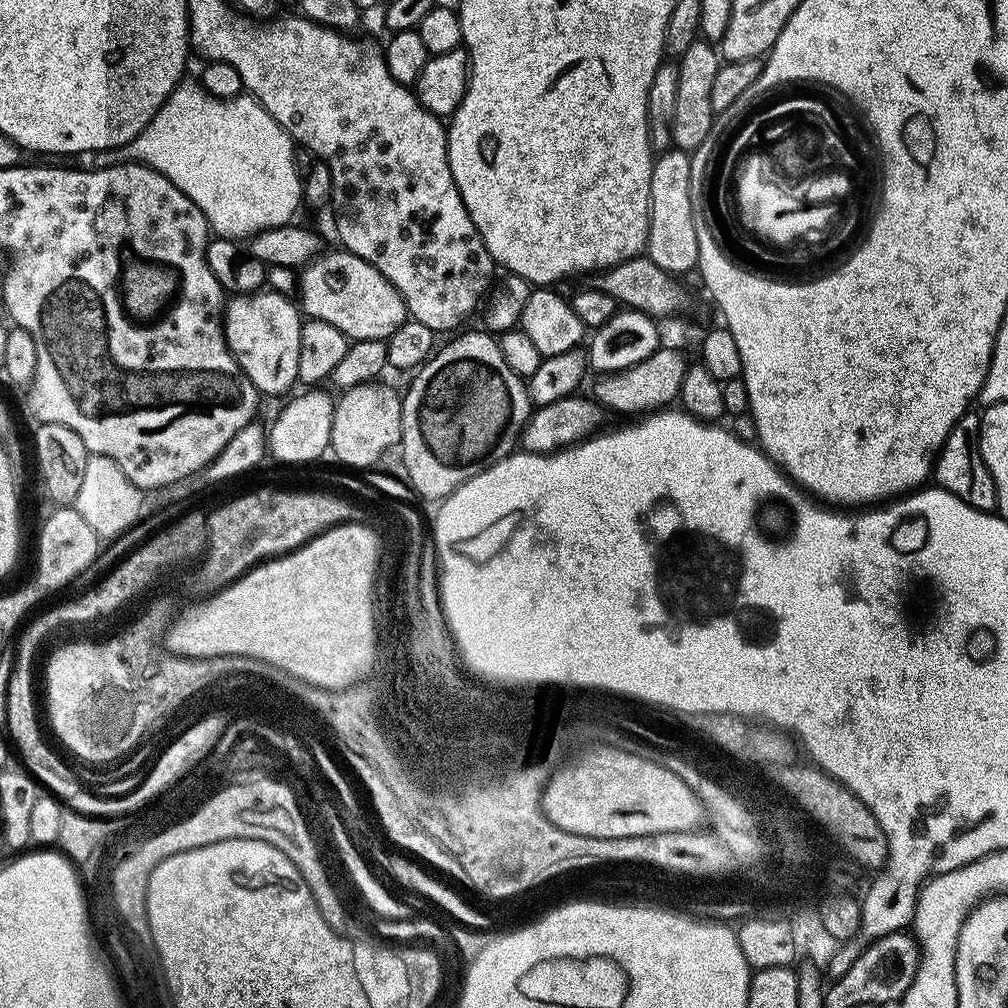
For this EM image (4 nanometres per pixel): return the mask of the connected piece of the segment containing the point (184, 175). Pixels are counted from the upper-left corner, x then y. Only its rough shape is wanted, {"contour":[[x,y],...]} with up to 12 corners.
{"contour":[[181,82],[125,144],[220,238],[289,223],[294,141]]}

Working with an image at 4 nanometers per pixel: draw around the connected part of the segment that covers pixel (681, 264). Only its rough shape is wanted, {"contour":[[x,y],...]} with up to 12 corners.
{"contour":[[691,155],[655,157],[646,256],[669,274],[698,265]]}

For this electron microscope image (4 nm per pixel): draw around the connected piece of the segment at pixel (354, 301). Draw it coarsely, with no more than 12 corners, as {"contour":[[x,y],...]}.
{"contour":[[325,251],[298,272],[305,317],[349,341],[409,319],[370,262]]}

